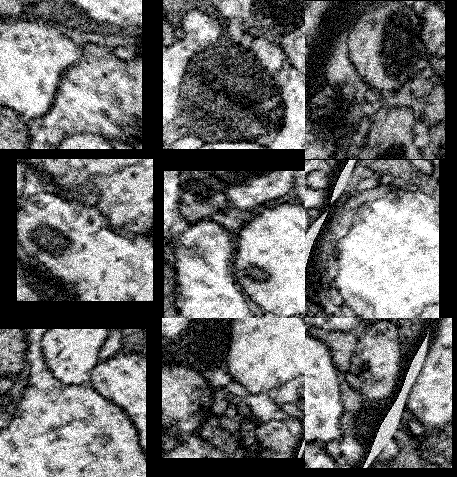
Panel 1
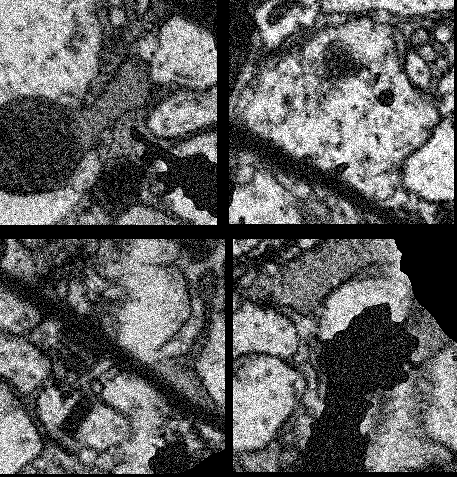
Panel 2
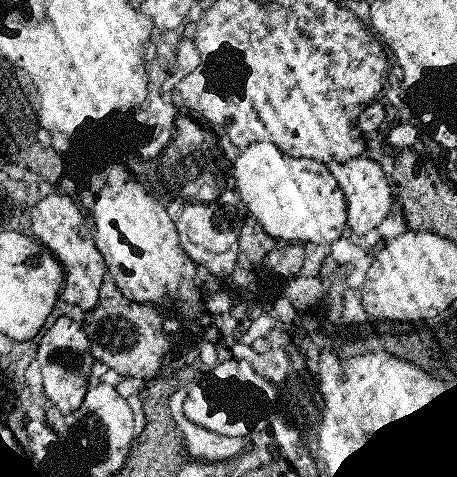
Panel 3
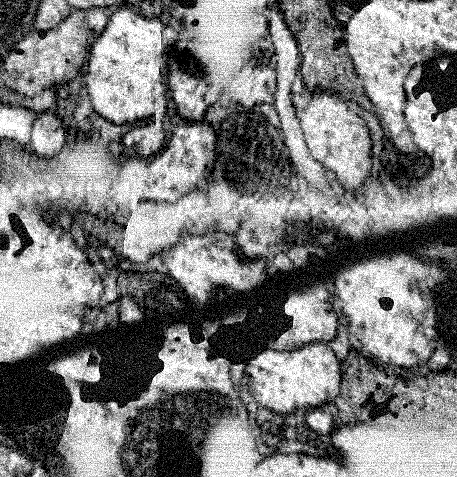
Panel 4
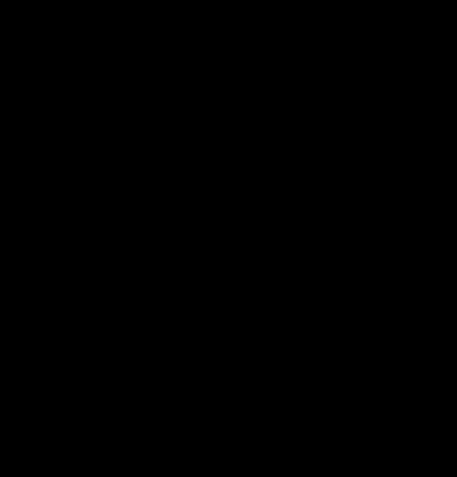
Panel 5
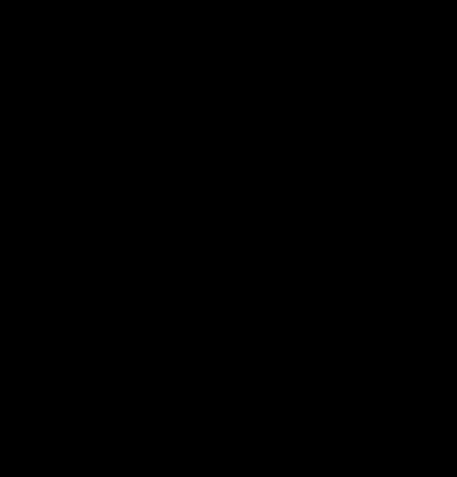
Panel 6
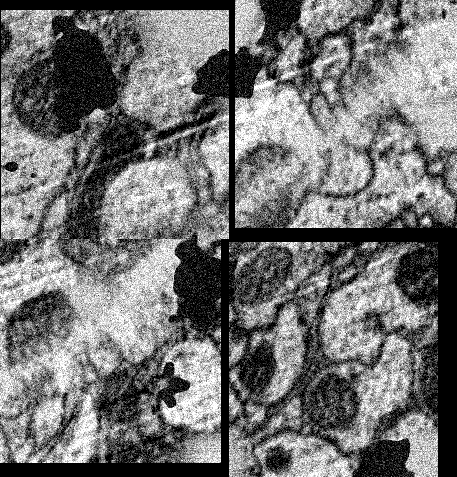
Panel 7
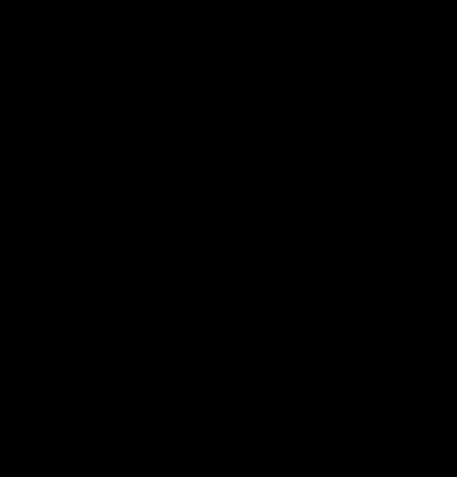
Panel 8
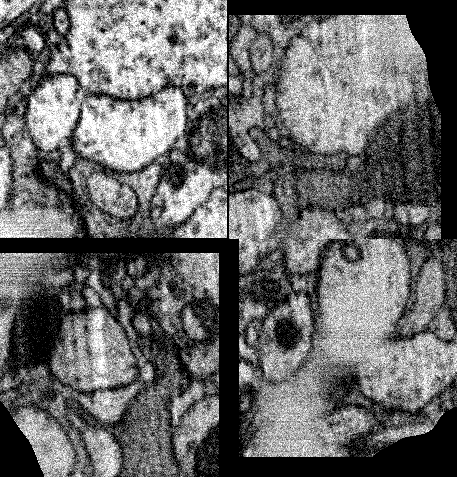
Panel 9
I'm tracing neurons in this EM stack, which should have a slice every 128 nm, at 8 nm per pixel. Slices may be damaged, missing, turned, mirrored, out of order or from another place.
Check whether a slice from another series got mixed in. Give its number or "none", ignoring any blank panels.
7

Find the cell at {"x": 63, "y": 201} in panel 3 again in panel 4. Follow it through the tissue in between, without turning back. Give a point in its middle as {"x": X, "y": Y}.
{"x": 187, "y": 161}

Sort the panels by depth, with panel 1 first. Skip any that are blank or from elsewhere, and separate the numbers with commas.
1, 9, 3, 2, 4

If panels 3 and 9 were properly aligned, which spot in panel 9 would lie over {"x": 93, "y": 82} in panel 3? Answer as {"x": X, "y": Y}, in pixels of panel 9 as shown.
{"x": 326, "y": 98}

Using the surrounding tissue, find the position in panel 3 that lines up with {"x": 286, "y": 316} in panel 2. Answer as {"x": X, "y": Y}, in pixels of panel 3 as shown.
{"x": 395, "y": 203}

